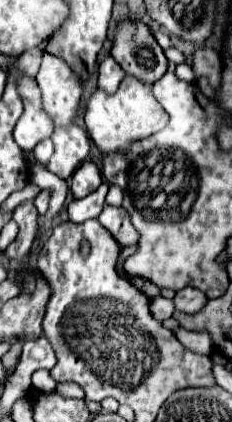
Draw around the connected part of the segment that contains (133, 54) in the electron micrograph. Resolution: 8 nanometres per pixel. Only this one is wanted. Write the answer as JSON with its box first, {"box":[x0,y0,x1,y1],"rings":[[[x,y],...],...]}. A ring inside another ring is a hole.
{"box":[111,21,167,85],"rings":[[[125,21],[115,35],[111,57],[127,75],[153,85],[167,71],[163,49],[143,23]]]}

